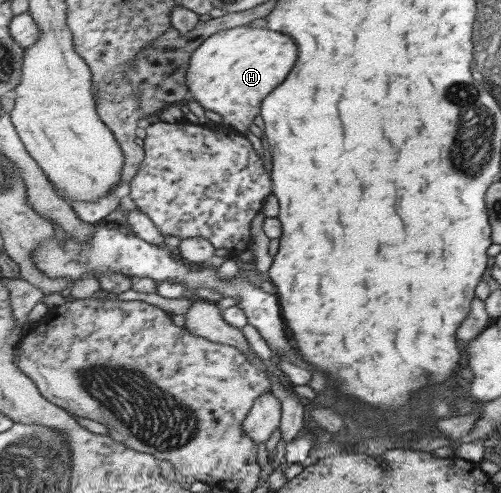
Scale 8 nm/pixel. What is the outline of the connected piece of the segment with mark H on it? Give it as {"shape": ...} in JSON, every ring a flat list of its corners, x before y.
{"shape":[[245,24,210,36,194,51,187,73,187,85,190,95,201,108,218,113,223,117,222,123,226,128,245,135,246,132,250,132,250,126,256,120,256,116,261,114,265,98,288,78,296,60,298,60,298,46,291,36,269,28,253,28]]}

